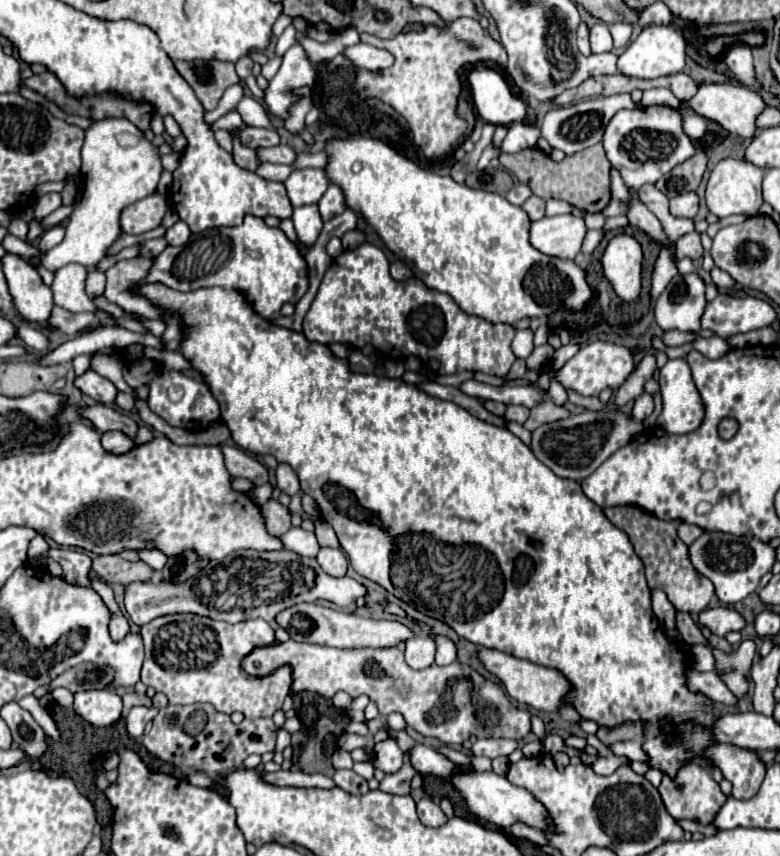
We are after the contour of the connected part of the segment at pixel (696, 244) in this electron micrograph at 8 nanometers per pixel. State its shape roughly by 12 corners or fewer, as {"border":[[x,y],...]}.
{"border":[[687,233],[687,243],[677,243],[677,257],[699,259],[703,247],[699,233]]}

